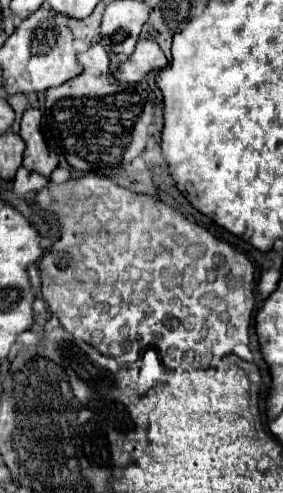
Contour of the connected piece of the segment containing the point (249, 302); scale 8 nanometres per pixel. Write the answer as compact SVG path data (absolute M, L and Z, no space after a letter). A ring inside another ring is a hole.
M87 173L85 177L79 179L71 179L67 183L47 183L37 195L35 195L35 203L53 213L55 217L59 217L59 233L61 239L53 241L53 245L49 247L49 251L41 257L41 277L43 277L43 285L41 285L41 295L49 305L49 311L59 319L59 323L73 333L77 339L87 341L89 345L93 345L97 351L101 351L103 355L115 357L121 363L133 363L137 361L147 349L155 349L161 363L169 369L177 369L177 365L181 367L203 367L207 369L209 365L215 365L219 359L223 359L225 355L229 355L233 351L235 345L243 343L249 345L249 325L251 325L251 313L253 313L253 305L255 305L255 287L253 287L253 265L251 261L235 251L231 245L227 245L225 241L215 239L207 229L187 221L181 213L173 211L171 207L167 207L165 203L161 203L155 197L149 195L139 195L131 189L119 187L117 183L113 183L107 177L99 177L93 173Z

